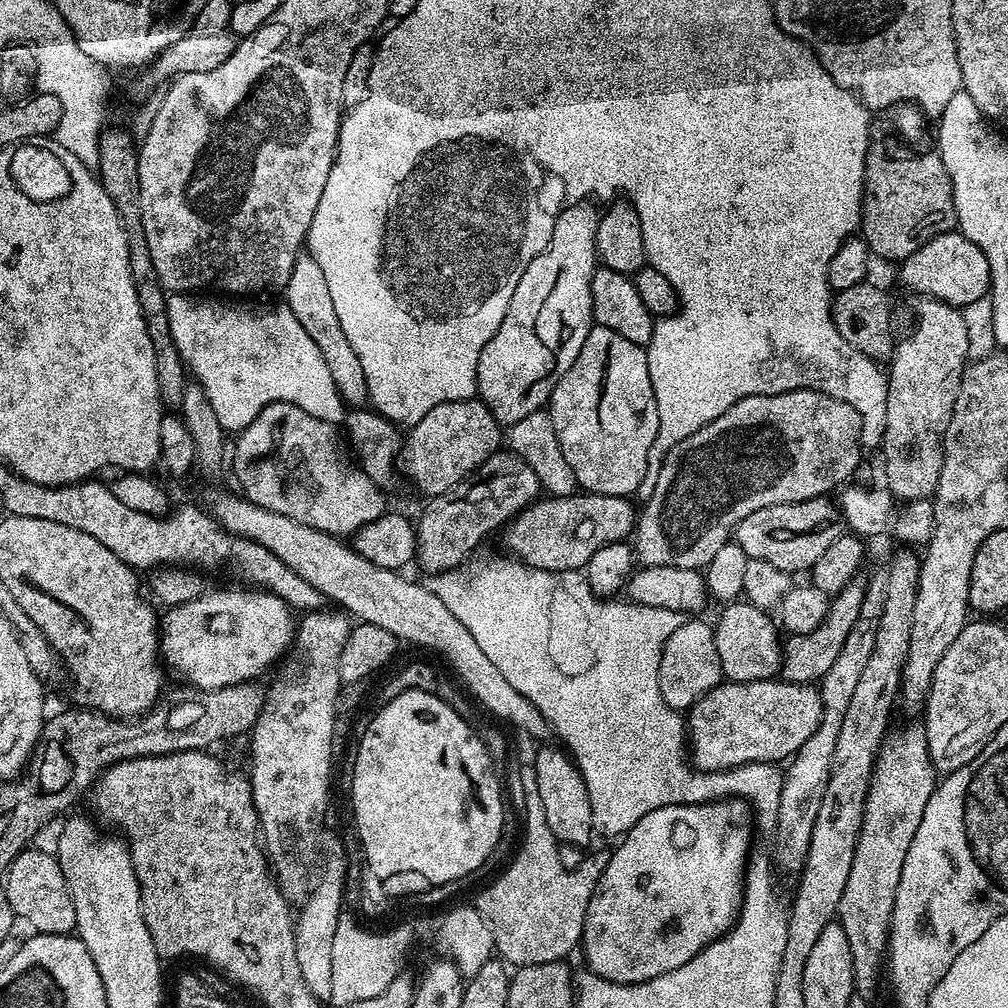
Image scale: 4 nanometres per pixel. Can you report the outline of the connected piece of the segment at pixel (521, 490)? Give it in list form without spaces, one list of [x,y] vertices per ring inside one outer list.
[[[510,450],[495,452],[468,479],[458,482],[446,494],[431,497],[416,528],[416,555],[428,574],[450,572],[460,564],[492,531],[503,529],[522,508],[541,495],[542,489],[534,470]]]

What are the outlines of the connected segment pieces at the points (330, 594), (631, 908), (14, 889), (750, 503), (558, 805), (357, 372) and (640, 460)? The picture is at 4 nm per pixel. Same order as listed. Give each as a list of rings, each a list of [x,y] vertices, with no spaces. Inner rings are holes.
[[[212,488],[205,494],[204,501],[202,501],[203,507],[225,528],[225,531],[234,536],[242,536],[247,540],[258,542],[262,546],[266,546],[266,550],[278,554],[278,558],[282,558],[282,562],[286,562],[286,566],[290,566],[290,570],[296,571],[306,582],[323,593],[329,601],[334,600],[332,602],[347,612],[349,617],[365,624],[382,626],[382,630],[390,630],[390,634],[394,634],[397,641],[409,640],[410,643],[417,644],[420,648],[429,648],[430,651],[445,656],[449,666],[460,675],[461,682],[468,687],[469,694],[490,715],[497,716],[497,718],[492,718],[497,721],[505,720],[506,723],[521,728],[526,735],[540,740],[536,742],[547,741],[544,739],[550,736],[550,729],[546,718],[542,718],[538,709],[521,692],[514,690],[514,686],[510,686],[510,682],[506,682],[506,678],[502,676],[498,666],[494,666],[494,662],[490,662],[490,658],[486,658],[486,654],[478,646],[478,642],[474,642],[474,634],[470,634],[470,630],[466,630],[466,626],[462,626],[462,622],[458,622],[458,618],[454,618],[454,614],[450,614],[450,610],[446,610],[446,602],[442,602],[442,598],[438,598],[438,594],[434,594],[423,583],[415,584],[414,581],[407,580],[404,574],[399,571],[374,566],[374,562],[362,558],[362,554],[358,554],[355,547],[348,545],[347,548],[344,545],[347,543],[343,539],[326,534],[322,530],[314,530],[302,522],[294,522],[294,518],[286,518],[286,514],[274,514],[254,502],[245,500],[243,495],[233,492],[219,492],[218,489]]]
[[[728,802],[723,806],[671,804],[662,806],[662,810],[650,810],[650,814],[646,814],[630,831],[624,833],[617,843],[621,844],[613,850],[608,865],[600,872],[600,881],[596,883],[596,889],[590,898],[590,906],[586,910],[582,952],[584,948],[584,960],[588,963],[585,964],[587,971],[593,972],[595,976],[601,976],[612,984],[645,984],[647,980],[678,970],[678,966],[686,966],[686,962],[694,959],[704,947],[713,944],[718,937],[732,929],[736,917],[740,914],[740,901],[744,898],[744,878],[750,863],[748,847],[752,844],[752,828],[744,817],[743,807],[745,808],[745,805],[740,802]]]
[[[36,846],[25,848],[12,859],[3,880],[2,891],[10,902],[13,914],[21,921],[25,920],[32,930],[46,936],[75,933],[76,915],[72,895],[60,869],[60,862],[51,851],[39,852]]]
[[[809,388],[734,402],[726,414],[718,414],[714,422],[694,430],[690,438],[682,438],[664,455],[654,494],[643,501],[634,533],[634,552],[639,563],[650,568],[678,566],[704,570],[722,545],[733,539],[738,522],[746,514],[775,504],[824,498],[831,488],[847,485],[860,464],[863,421],[854,406]]]
[[[540,746],[536,752],[536,761],[531,765],[534,774],[538,778],[538,798],[542,798],[542,806],[546,813],[546,822],[550,826],[550,830],[557,838],[560,844],[573,844],[582,849],[589,847],[592,836],[594,837],[594,829],[592,826],[592,815],[590,814],[590,794],[586,790],[586,782],[580,773],[580,767],[576,765],[576,761],[563,747],[544,748],[548,746]]]
[[[302,254],[296,260],[294,270],[290,274],[290,282],[282,289],[283,299],[288,305],[288,309],[302,322],[306,334],[314,338],[314,346],[322,353],[322,358],[326,358],[326,367],[330,370],[334,378],[334,386],[338,386],[338,394],[344,399],[345,405],[352,408],[362,408],[369,403],[368,387],[366,386],[366,374],[362,374],[362,362],[358,362],[358,354],[354,354],[354,346],[350,346],[350,341],[346,339],[345,332],[342,331],[342,322],[338,322],[338,314],[334,310],[334,298],[330,298],[330,286],[326,286],[326,274],[322,274],[322,266],[310,254]]]
[[[593,326],[578,350],[578,358],[562,374],[558,386],[554,386],[546,411],[554,422],[554,434],[558,434],[558,446],[574,470],[577,485],[585,493],[593,492],[603,496],[631,497],[642,482],[648,465],[650,446],[658,434],[658,402],[654,398],[654,386],[650,382],[650,370],[653,365],[641,345],[606,330]]]

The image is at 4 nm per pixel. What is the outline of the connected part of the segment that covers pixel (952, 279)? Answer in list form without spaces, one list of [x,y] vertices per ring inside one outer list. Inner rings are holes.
[[[958,230],[943,232],[933,236],[921,244],[914,254],[910,254],[899,265],[900,280],[912,292],[917,292],[917,297],[941,300],[944,304],[950,304],[954,308],[963,309],[964,304],[976,304],[980,299],[987,297],[990,292],[990,281],[992,279],[992,265],[986,262],[986,254],[974,242],[970,242]]]

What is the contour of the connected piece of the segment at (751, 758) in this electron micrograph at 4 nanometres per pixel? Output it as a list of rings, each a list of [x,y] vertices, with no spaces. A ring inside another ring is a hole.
[[[783,678],[737,684],[721,682],[687,713],[690,760],[702,772],[727,772],[743,764],[784,762],[795,756],[821,722],[822,698],[813,685],[791,684]]]

